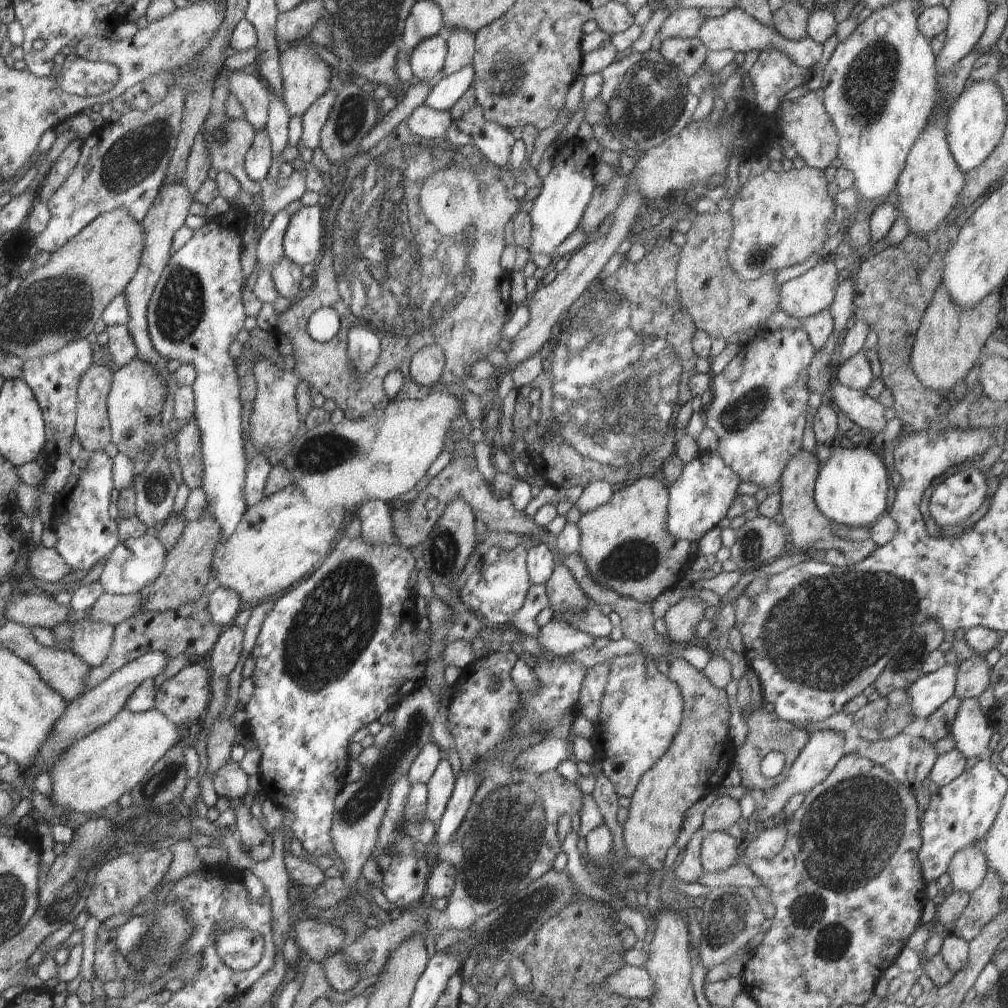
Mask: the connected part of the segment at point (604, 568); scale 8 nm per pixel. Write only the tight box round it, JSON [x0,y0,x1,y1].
[576,477,698,603]

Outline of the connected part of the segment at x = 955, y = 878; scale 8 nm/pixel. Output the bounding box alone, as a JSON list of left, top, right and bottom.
[948,844,988,894]

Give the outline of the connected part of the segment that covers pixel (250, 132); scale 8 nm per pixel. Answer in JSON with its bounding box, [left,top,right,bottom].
[203,112,255,192]

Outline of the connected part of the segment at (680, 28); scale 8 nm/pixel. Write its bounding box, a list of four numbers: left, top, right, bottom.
[660,8,706,40]

